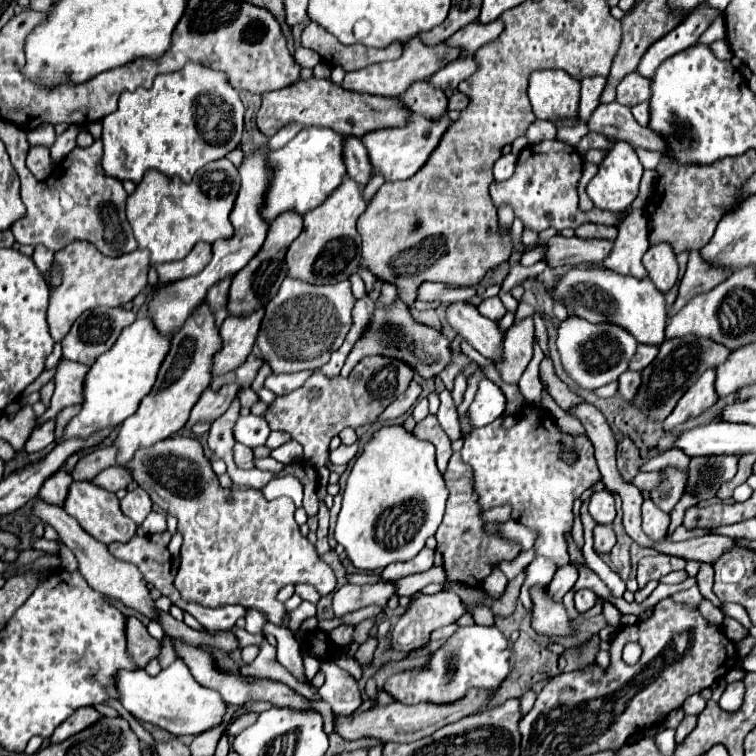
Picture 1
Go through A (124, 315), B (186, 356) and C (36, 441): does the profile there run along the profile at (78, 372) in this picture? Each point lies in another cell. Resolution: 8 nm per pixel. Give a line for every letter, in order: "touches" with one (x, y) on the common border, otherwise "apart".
A: touches (76, 361)
B: apart
C: touches (45, 422)

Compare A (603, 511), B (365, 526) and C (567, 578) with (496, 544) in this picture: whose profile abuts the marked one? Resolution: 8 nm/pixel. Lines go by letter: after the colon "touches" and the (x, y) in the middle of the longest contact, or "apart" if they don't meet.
A: apart
B: touches (445, 504)
C: apart

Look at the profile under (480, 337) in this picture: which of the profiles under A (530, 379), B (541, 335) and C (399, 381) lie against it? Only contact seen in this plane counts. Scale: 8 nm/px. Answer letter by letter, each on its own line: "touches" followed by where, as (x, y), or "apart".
A: apart
B: apart
C: apart

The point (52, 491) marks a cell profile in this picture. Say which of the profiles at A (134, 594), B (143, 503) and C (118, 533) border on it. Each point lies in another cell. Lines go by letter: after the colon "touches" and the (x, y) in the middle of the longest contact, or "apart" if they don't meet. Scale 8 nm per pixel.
A: touches (49, 502)
B: apart
C: touches (67, 493)

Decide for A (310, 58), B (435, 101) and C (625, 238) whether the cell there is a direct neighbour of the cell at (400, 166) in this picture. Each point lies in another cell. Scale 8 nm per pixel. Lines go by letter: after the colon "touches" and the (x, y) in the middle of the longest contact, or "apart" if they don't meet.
A: apart
B: touches (428, 117)
C: apart

